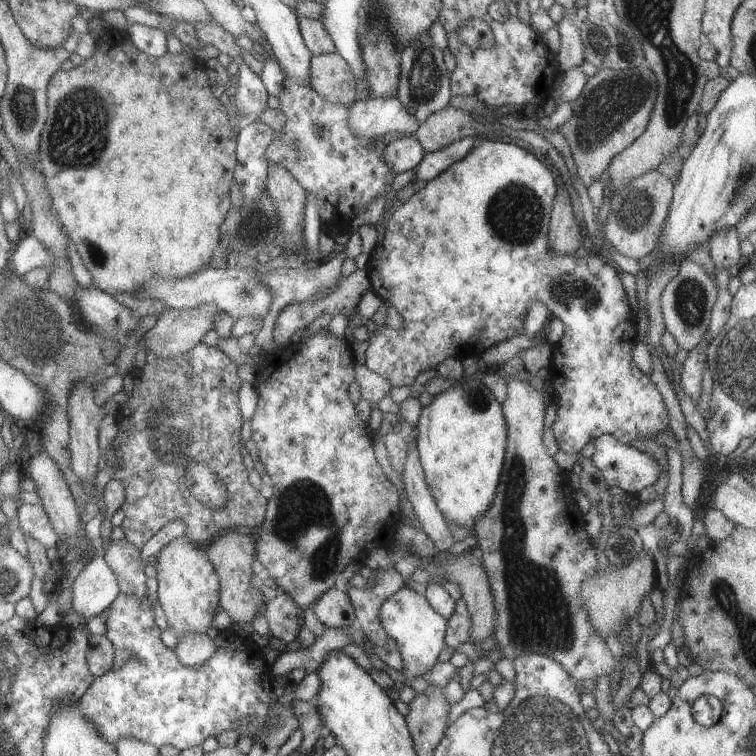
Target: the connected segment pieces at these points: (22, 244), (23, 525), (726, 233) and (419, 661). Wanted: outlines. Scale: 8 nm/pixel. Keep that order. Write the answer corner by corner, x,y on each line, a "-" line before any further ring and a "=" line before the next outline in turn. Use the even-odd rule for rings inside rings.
24,235
9,254
9,269
20,276
34,268
45,268
51,274
53,258
33,235
=
23,503
16,510
22,534
37,540
44,549
55,547
57,534
42,505
=
727,226
709,236
709,254
714,268
728,269
743,260
739,253
739,242
735,226
=
407,584
381,602
377,616
389,641
396,646
402,658
402,673
409,680
423,676
423,672
427,672
437,662
437,654
441,652
441,648
446,647
443,638
446,620
429,606
423,595
409,588

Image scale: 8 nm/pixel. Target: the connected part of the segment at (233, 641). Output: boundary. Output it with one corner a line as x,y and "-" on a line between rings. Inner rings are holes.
119,591
106,610
104,635
113,646
115,661
109,672
92,679
78,700
81,714
95,726
103,740
114,745
119,738
135,738
155,747
171,744
179,751
200,746
205,738
216,738
225,730
233,730
238,736
249,734
253,744
259,740
267,712
277,702
278,696
273,693
274,679
263,659
262,648
249,635
241,636
230,629
221,630
211,639
215,644
213,654
201,664
185,666
179,662
174,649
161,642
159,634
162,630
153,622
152,607
146,596
137,598

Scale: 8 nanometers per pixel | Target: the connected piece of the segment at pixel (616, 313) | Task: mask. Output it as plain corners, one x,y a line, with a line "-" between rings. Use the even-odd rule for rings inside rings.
479,140
467,154
463,154
461,158
457,160
457,162
453,162
451,166
447,166
443,172
439,172
435,178
432,178
431,180
428,180
424,187
422,189
419,189
417,192
412,194
409,199
406,202
403,202
392,214
389,216
389,219
387,220
387,224
385,224
384,228
384,235
383,239
379,244
374,246
371,250
371,252
368,254
368,260
366,262
365,270
369,279
369,288
370,291
375,294
375,296
378,296
383,302
387,302
388,304
391,304
393,308
397,311
397,314
401,316
403,320
403,325
401,328
395,330
395,332
390,331
389,329
386,329
384,327
376,328
374,331
371,331
369,334
368,342
367,342
367,349
364,353
365,360
364,365
371,370
371,372
375,372
377,376
381,376
381,378
385,378
385,382
389,382
390,387
398,387
402,386
405,391
410,390
411,388
416,387
415,378
417,377
420,372
423,372
425,370
429,369
435,369
436,366
442,362
443,359
454,357
454,358
463,358
464,356
479,356
484,350
487,350
487,348
491,348
492,346
495,346
496,344
499,344
500,342
503,342
503,340
509,340
509,338
522,334
523,331
523,322
525,320
525,315
527,314
527,310
529,310
529,307
534,302
542,302
545,304
545,308
547,308
549,312
550,317
556,317
563,322
565,333
563,334
563,337
561,339
561,348
559,350
555,350
555,358
551,358
551,362
549,362
546,371
546,378
551,382
549,384
551,397
550,400
553,404
556,404
557,410
556,410
556,416
554,418
553,423
549,426
551,428
553,437
555,439
555,443
557,444
557,448
560,450
563,450
563,452
566,452
567,454
578,454
579,450
583,448
586,444
589,442
592,442
595,438
598,436
601,436
602,434
609,434
609,436
613,436
615,440
619,440
621,444
626,444
627,446
631,446
631,444
635,440
654,440
655,436
662,432
663,430
668,430
668,424
669,424
669,414
667,414
667,408
665,408
665,404
663,404
663,400
661,400
661,394
657,392
657,388
652,385
651,380
649,380
649,376
646,375
644,372
641,372
639,370
639,367
633,362
633,358
631,358
631,350
633,350
633,346
637,344
637,314
635,314
629,305
629,301
626,298
625,291
623,290
623,286
621,285
620,276
618,275
618,270
613,267
613,264
611,262
606,262
606,260
602,257
600,257
598,254
594,252
590,252
590,255
588,257
588,260
584,259
578,259
575,258
573,255
563,255
555,256
551,250
549,250
549,246
547,246
547,230
548,230
548,224
549,224
549,216
552,209
552,204
554,202
554,196
556,195
557,188
555,188
555,181
558,179
556,172
551,169
547,162
545,162
543,159
539,158
536,153
526,152
523,150
523,148
517,147
513,144
508,144
505,142
499,142
499,140

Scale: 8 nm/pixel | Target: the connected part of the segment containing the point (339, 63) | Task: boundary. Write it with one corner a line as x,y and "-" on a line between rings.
335,52
312,56
308,83
317,96
331,104
341,102
350,106
357,100
357,84
351,68

